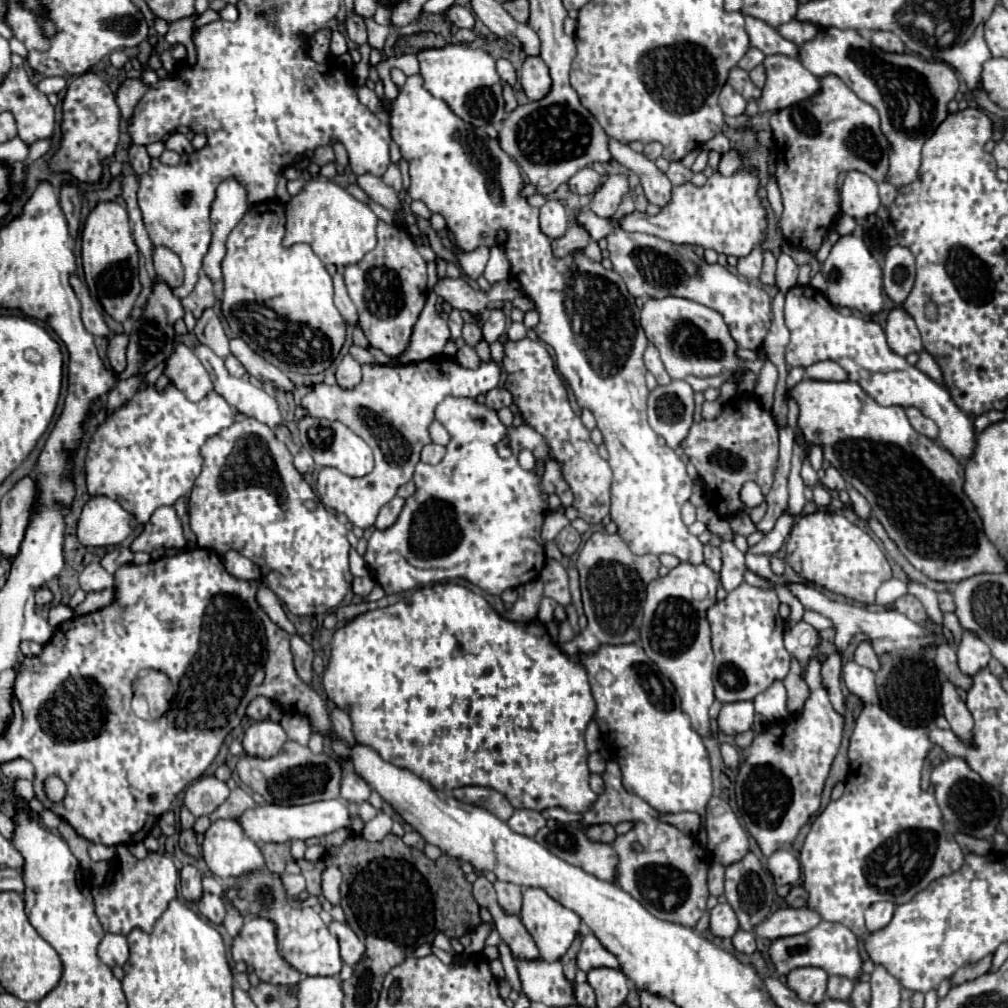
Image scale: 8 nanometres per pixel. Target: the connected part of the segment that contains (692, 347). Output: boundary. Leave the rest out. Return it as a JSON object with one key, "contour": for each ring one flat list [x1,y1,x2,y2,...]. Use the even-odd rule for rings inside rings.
{"contour":[[665,297,665,299,647,299,641,309,641,327,647,335,647,341,655,345,655,349,661,355,661,361,669,373,671,379,685,379,687,375,693,377,717,377,723,375,725,381,739,373,737,389,741,393,753,393,753,387,757,383,757,375,749,369,739,371,741,359,737,357,737,343,729,335,729,329,723,321,723,317,695,301,681,299,681,297],[681,325,691,325,693,331,689,331,687,343,677,345,677,337,681,331]]}

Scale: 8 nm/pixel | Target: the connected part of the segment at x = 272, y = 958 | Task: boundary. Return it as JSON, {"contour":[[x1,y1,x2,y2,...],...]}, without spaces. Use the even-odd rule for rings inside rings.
{"contour":[[251,917,243,923,241,933,235,937,233,941,233,961,239,963,243,961,247,967,253,967,253,971,257,973,257,977,263,983,271,983,271,985,295,985,301,979,301,973,295,971,291,965,287,965,283,961,283,957,277,951,277,943,275,943,275,929,269,923,269,919,263,917]]}

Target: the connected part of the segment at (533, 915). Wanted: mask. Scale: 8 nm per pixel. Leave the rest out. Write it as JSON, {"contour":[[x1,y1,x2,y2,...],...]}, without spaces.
{"contour":[[525,889,523,891,523,907,521,907,521,921,525,925,525,929,531,933,541,959,543,961,559,961,565,951,569,949,569,945,573,943,577,931,581,929,581,919,577,913,573,913,571,909,563,907,561,903,557,903,555,899,551,899,543,889]]}

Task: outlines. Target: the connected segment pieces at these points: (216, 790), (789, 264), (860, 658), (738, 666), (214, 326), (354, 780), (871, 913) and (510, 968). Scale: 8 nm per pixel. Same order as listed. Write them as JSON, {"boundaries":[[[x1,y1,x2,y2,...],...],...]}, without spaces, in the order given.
{"boundaries":[[[201,777,185,791,185,807,195,815,211,815,229,795,229,787,215,777]],[[781,253,777,259,777,271,775,271,775,285,779,287,779,291,787,293,791,287,797,285,797,265,795,261,787,255]],[[861,643,855,651,855,661,871,671,877,671,879,669,879,657,877,653,873,651,873,647,869,643]],[[741,583,739,589,733,589,707,611,707,619,713,631,715,697,721,703,753,701,773,681,785,679,791,657,783,647,785,623,779,617,779,599,775,591]],[[205,309,203,315,199,317,197,325,195,325,195,331,193,331,193,337,211,347,215,355,219,357,227,357,231,351,229,351,229,339,223,331,223,325,219,321,219,317,213,313,213,309]],[[347,773,343,775,343,781,341,781,341,797,345,801,351,801,355,805,361,805,363,801,369,799,369,785,357,775,357,773]],[[889,901,873,903,873,905,865,911,865,925,867,925,867,931,883,929,883,927,891,921,893,911,895,911,895,905,889,903]],[[505,943,499,945,499,953,501,953,501,963,505,967,505,973,507,973,507,981,511,983,511,987,517,991,517,993,523,993,521,989,521,981,519,981,519,971,517,971,517,965,515,965,515,959,509,951,509,947]]]}

